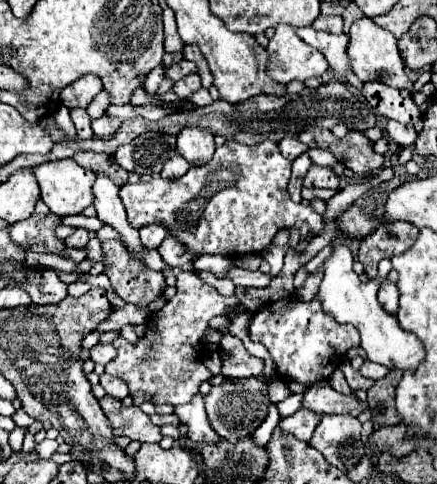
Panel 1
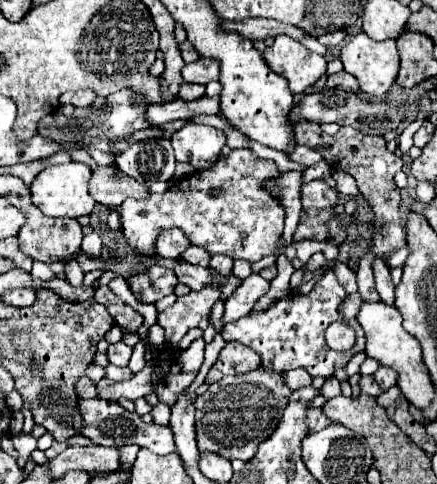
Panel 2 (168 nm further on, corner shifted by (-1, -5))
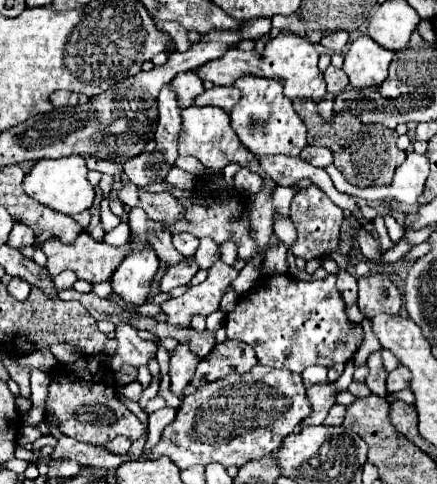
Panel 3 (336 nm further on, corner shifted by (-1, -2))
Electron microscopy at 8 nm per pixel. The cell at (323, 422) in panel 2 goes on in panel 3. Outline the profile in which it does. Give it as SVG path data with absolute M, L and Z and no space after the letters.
M334 405L334 407L330 409L324 425L342 425L344 415L346 415L346 405Z

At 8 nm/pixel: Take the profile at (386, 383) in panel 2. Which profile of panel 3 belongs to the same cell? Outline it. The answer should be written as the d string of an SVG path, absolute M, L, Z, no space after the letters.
M398 367L396 371L392 371L386 379L386 385L388 385L388 393L394 393L394 391L402 391L402 389L408 389L410 385L410 371L406 367Z

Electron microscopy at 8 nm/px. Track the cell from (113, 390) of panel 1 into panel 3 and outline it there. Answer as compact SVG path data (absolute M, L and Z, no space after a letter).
M136 381L136 383L130 383L130 385L126 385L122 391L122 397L126 399L126 401L138 401L140 399L140 393L142 393L142 385Z

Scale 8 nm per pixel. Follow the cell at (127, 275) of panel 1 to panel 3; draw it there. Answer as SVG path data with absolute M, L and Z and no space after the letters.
M182 261L178 265L168 267L166 275L162 277L160 291L172 291L174 287L180 287L180 285L190 283L190 279L196 275L196 271L198 271L198 267L196 267L194 261Z

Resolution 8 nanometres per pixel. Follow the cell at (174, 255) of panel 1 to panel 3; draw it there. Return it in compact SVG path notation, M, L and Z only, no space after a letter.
M208 237L200 239L198 253L194 255L194 261L198 263L198 267L200 269L208 269L218 259L220 259L220 245L216 245L216 241L210 241Z

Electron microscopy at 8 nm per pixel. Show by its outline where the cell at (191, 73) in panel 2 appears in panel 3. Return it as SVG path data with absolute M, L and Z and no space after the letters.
M284 33L276 35L274 39L270 39L266 43L262 53L240 51L234 47L224 57L210 61L208 65L202 65L196 73L198 73L198 77L212 81L214 85L232 85L242 75L276 79L284 85L284 95L288 99L314 99L314 101L318 101L318 99L324 99L324 95L326 95L326 81L324 81L322 71L318 69L318 51L312 43L308 43L296 35L284 35Z

